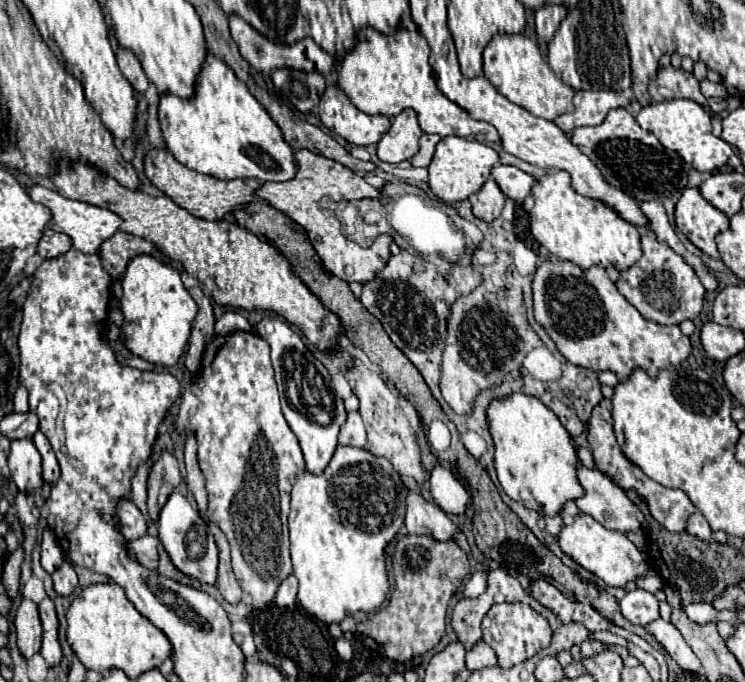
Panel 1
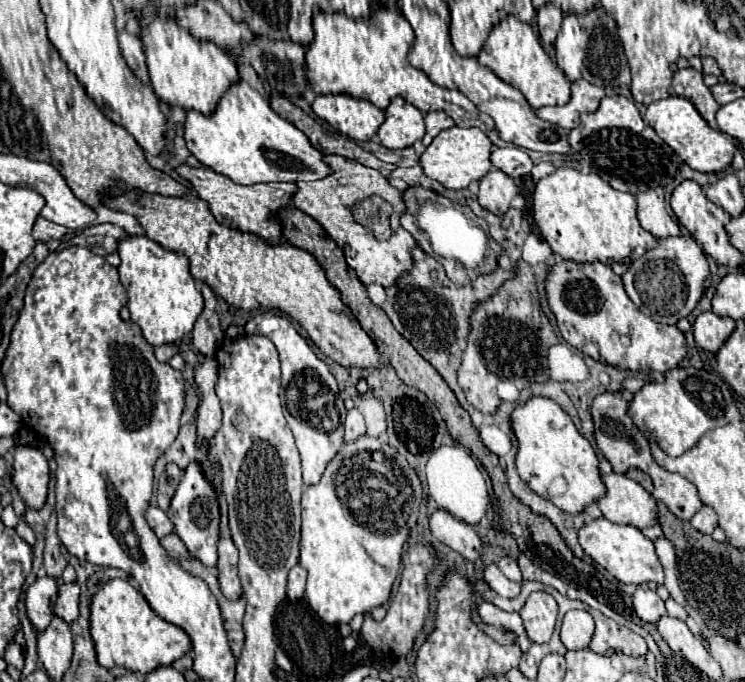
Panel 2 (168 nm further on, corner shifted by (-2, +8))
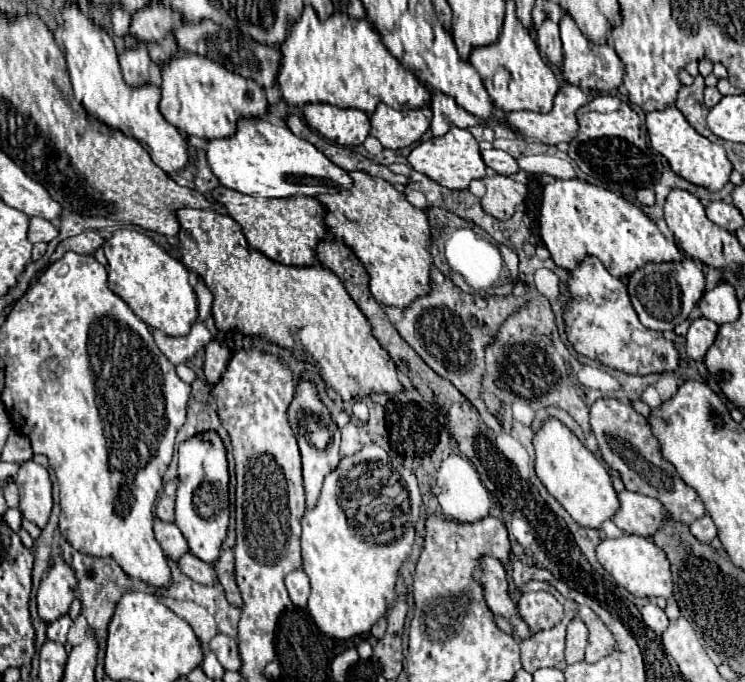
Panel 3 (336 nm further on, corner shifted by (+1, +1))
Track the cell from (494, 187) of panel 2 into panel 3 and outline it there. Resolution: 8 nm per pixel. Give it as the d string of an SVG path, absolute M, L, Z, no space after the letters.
M504 175L484 177L482 181L486 185L482 209L500 221L508 221L514 215L514 207L524 201L526 185Z

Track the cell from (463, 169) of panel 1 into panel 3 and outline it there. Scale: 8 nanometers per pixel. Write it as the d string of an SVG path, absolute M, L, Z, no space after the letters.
M452 127L444 137L428 139L428 141L416 145L412 149L412 153L408 155L408 163L412 165L412 169L424 173L432 181L436 181L438 185L448 187L448 189L468 189L470 181L482 179L484 171L486 171L478 141L472 137L472 133L468 129L458 129L458 127Z

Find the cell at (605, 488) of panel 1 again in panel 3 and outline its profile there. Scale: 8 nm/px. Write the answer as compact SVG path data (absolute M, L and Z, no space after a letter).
M624 489L618 493L618 499L620 499L620 509L614 513L612 521L624 533L652 537L666 519L666 511L662 503L654 497Z

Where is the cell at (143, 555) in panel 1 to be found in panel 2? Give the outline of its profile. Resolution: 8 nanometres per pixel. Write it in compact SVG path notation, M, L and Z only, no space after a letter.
M169 534L169 536L165 536L165 538L161 540L161 544L163 544L163 548L167 550L167 554L169 554L171 558L175 558L175 560L189 558L187 548L185 548L185 544L181 542L181 538L179 538L177 534Z

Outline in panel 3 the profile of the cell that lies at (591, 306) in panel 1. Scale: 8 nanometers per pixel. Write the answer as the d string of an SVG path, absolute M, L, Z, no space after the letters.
M586 257L570 273L568 293L570 301L564 307L562 317L566 337L580 355L598 359L602 365L630 375L672 373L678 369L680 357L674 343L666 341L660 331L650 331L638 323L626 285L618 277L612 277L596 257Z

